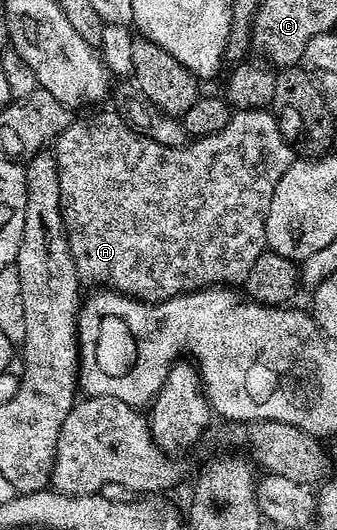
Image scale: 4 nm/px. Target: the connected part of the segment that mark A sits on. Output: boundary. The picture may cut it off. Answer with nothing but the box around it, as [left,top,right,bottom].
[52,109,296,303]

